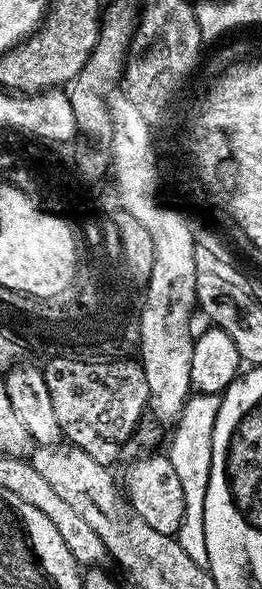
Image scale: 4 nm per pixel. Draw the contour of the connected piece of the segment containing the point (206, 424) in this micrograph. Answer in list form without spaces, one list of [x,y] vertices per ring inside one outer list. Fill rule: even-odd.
[[[190,394],[186,399],[181,416],[172,428],[173,440],[169,443],[167,454],[171,465],[175,465],[175,473],[183,485],[183,521],[179,525],[175,538],[183,545],[183,553],[195,561],[195,565],[208,568],[207,533],[203,525],[207,485],[211,473],[211,441],[215,429],[215,417],[219,413],[220,398],[216,394]]]

